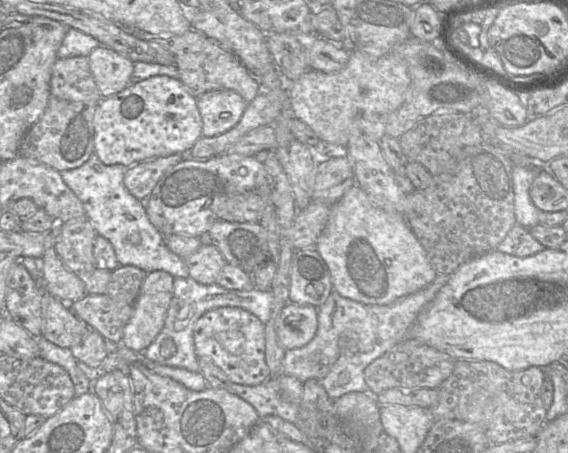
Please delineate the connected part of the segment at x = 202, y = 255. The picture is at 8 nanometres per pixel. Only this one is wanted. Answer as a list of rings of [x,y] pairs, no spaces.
[[[211,244],[201,245],[184,260],[189,268],[190,277],[204,285],[216,283],[220,272],[227,263],[220,251]]]

